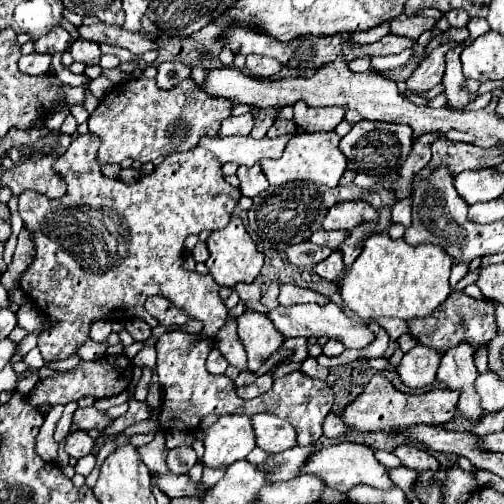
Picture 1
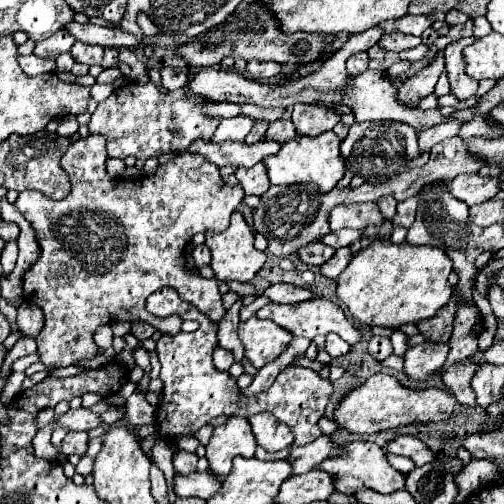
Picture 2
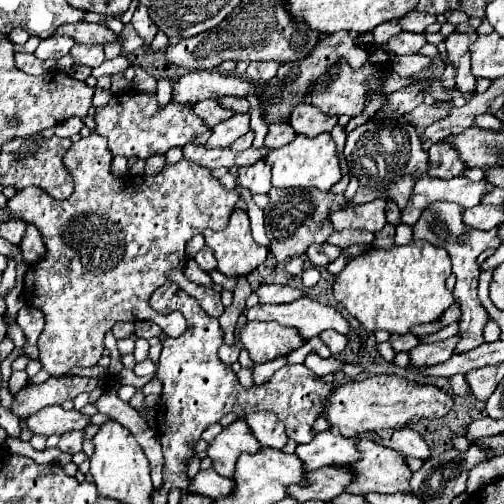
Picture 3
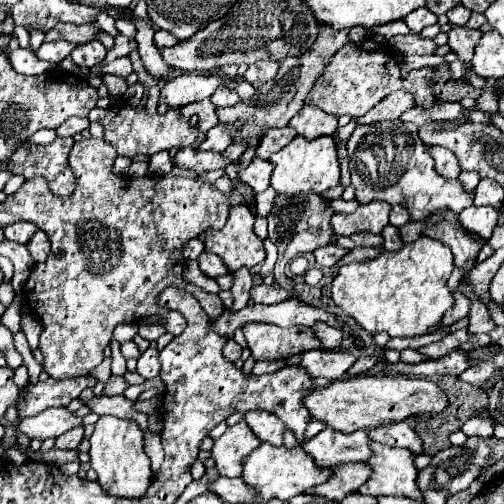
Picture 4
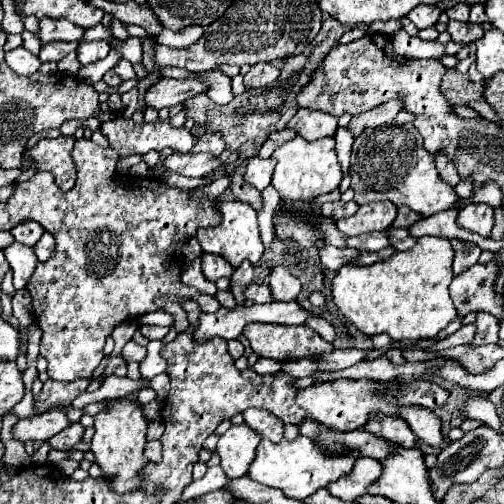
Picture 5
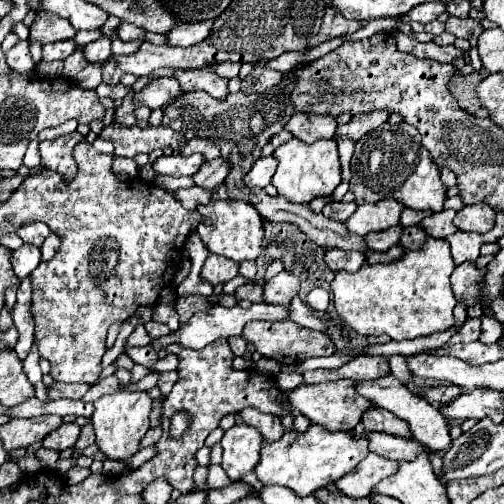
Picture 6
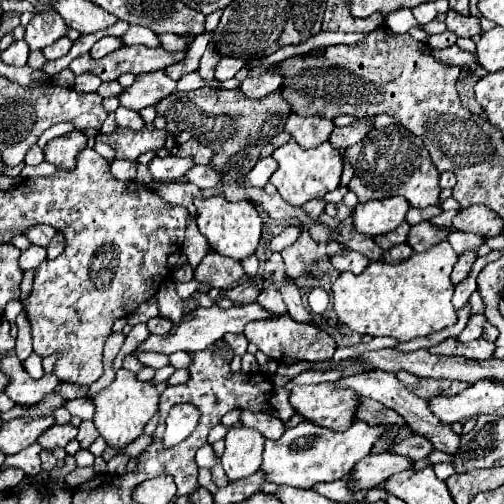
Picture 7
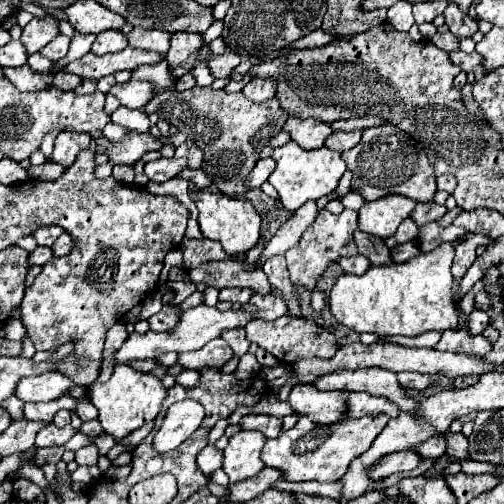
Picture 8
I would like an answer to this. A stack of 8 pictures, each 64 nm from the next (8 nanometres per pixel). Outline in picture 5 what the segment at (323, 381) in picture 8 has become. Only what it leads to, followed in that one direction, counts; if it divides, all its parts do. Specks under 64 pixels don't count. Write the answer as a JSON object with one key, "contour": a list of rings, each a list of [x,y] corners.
{"contour":[[[402,406],[400,408],[400,418],[404,418],[416,438],[428,446],[442,446],[444,436],[442,436],[442,420],[430,410],[422,406]]]}

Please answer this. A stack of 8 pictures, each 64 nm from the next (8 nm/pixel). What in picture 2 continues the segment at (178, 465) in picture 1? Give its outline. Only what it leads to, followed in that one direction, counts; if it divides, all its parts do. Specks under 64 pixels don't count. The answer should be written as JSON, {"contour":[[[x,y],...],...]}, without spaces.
{"contour":[[[180,450],[174,456],[174,470],[178,470],[180,474],[192,474],[192,472],[196,472],[196,464],[198,464],[198,456],[192,454],[192,452]]]}

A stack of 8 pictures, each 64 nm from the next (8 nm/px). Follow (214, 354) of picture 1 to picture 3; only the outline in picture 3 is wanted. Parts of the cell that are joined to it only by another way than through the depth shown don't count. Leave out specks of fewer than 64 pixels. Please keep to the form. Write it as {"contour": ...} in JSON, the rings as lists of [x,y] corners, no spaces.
{"contour":[[[238,344],[220,346],[220,360],[224,360],[224,364],[234,364],[238,360],[238,354],[240,354],[240,346]]]}

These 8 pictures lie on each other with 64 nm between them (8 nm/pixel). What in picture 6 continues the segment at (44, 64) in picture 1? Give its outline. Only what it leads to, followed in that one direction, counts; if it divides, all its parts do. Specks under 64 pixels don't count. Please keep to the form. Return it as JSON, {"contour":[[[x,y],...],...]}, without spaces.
{"contour":[[[20,40],[14,48],[10,48],[6,52],[6,62],[12,70],[16,72],[28,72],[28,70],[34,70],[34,62],[32,62],[32,56],[30,56],[30,48],[28,48],[28,42],[26,40]]]}

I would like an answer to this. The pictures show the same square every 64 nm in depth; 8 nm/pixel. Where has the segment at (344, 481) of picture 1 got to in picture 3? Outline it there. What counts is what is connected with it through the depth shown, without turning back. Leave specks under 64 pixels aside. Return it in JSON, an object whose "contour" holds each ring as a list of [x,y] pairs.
{"contour":[[[362,438],[360,440],[362,458],[352,464],[360,476],[356,476],[356,484],[350,484],[346,492],[352,494],[412,494],[410,478],[412,470],[408,468],[404,456],[392,448],[384,448],[382,444]]]}

